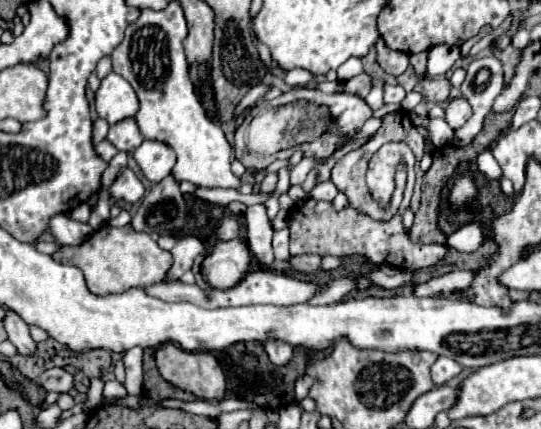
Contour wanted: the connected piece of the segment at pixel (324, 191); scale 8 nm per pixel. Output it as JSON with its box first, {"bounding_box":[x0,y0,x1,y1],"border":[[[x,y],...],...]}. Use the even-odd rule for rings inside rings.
{"bounding_box":[308,181,338,201],"border":[[[326,181],[316,185],[309,193],[308,197],[317,201],[332,201],[338,194],[338,189],[331,181]]]}

